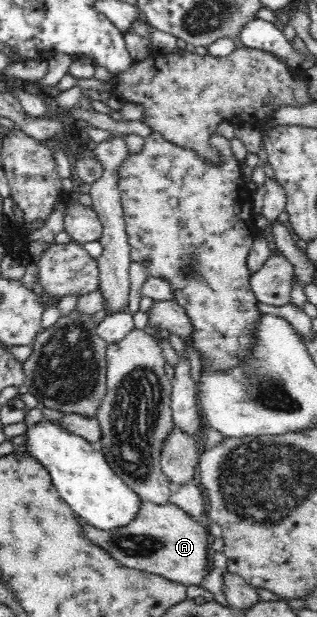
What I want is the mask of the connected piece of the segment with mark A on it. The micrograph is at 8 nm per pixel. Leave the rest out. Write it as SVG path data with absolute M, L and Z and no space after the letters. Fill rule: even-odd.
M143 501L139 505L137 517L125 525L110 532L103 532L89 525L79 516L86 537L99 548L107 551L112 559L133 570L152 572L167 580L179 582L185 586L201 586L211 572L209 567L208 528L201 525L199 519L191 517L185 510L171 502L161 505Z

